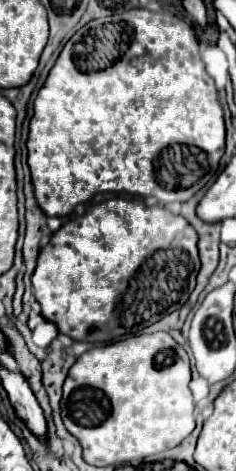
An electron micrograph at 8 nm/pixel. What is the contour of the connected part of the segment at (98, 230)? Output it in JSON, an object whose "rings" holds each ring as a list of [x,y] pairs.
{"rings":[[[121,197],[93,204],[91,211],[67,221],[53,233],[53,239],[41,249],[33,273],[33,295],[41,305],[41,315],[75,341],[109,343],[125,333],[135,335],[187,303],[201,267],[197,241],[199,235],[189,221],[161,205],[149,207],[143,201]]]}

